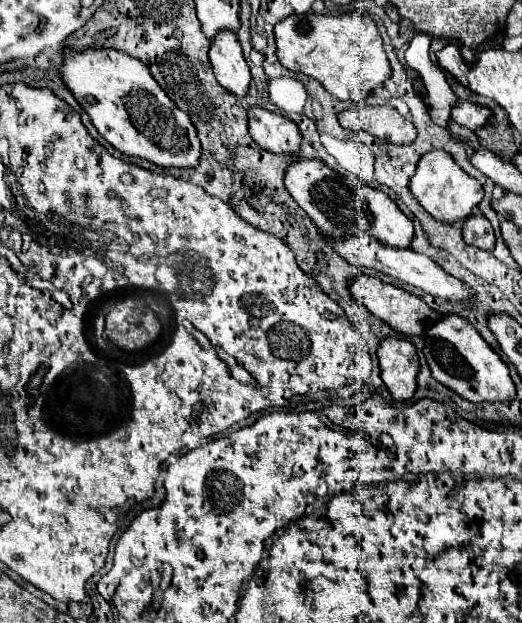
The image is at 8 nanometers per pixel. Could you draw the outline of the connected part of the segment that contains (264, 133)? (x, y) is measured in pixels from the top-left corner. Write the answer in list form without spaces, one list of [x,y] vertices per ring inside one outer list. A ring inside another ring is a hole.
[[[254,107],[248,113],[250,135],[266,151],[276,155],[298,155],[302,135],[298,135],[298,125],[290,119],[270,113],[266,109]]]

